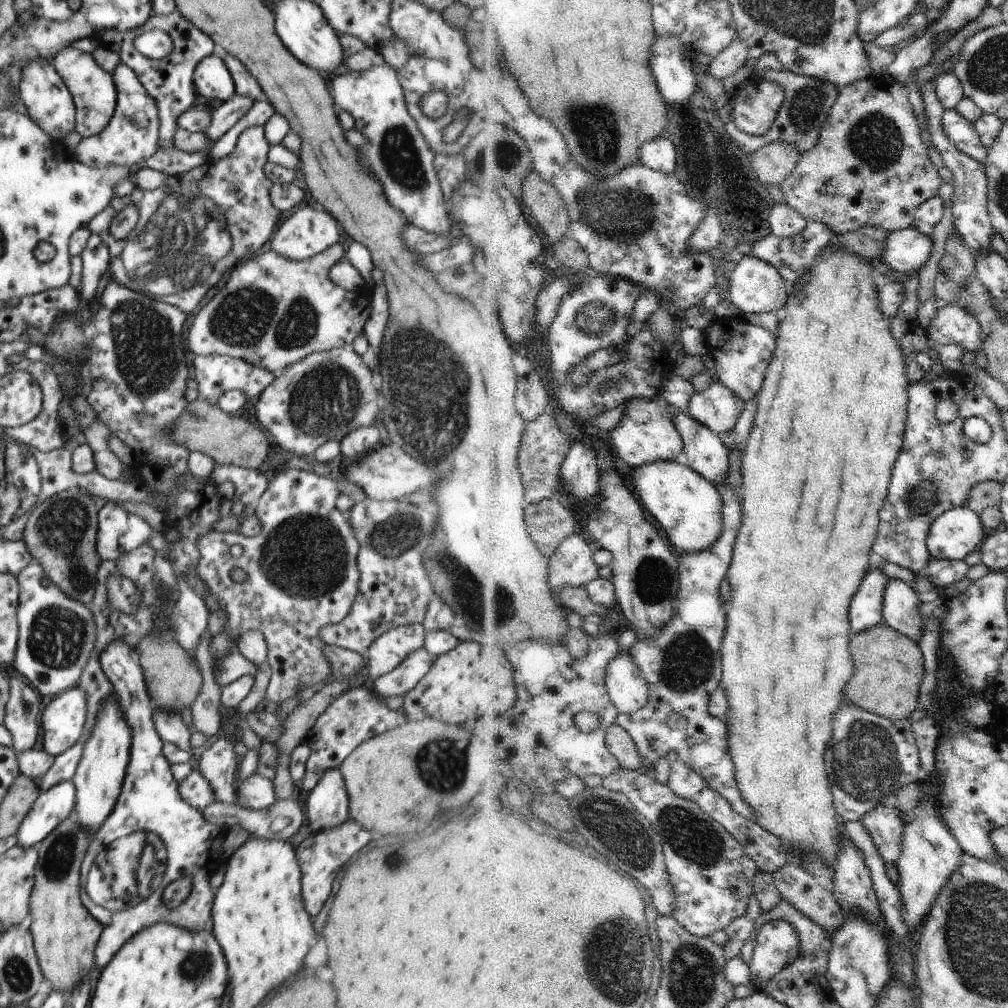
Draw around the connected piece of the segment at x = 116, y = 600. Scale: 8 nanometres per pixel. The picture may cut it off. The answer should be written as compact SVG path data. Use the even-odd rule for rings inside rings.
M110 574L107 579L108 602L114 610L134 615L139 608L142 591L134 582L120 574Z

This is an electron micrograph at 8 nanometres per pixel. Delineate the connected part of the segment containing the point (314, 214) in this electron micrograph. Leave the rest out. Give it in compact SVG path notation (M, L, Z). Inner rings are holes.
M320 204L301 205L294 214L290 214L276 227L274 236L270 240L270 248L288 260L308 260L338 243L341 240L341 232L341 226Z

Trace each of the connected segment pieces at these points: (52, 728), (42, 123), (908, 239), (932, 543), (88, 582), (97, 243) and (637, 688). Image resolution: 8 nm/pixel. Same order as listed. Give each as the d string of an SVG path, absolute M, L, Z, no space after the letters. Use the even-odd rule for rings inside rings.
M76 685L50 700L42 708L42 746L57 757L72 748L81 738L87 724L86 694Z
M46 58L44 60L30 60L26 66L21 67L18 90L20 90L20 98L27 108L26 114L54 142L60 144L66 136L75 130L75 104L72 95L64 84L63 78L58 76L53 64L48 62Z
M912 227L887 237L882 260L895 271L916 272L928 264L933 247L932 236Z
M958 507L940 514L928 531L928 552L932 560L964 561L985 539L980 516Z
M72 488L38 502L30 509L22 538L34 562L44 568L44 576L66 596L86 605L92 602L101 561L95 547L99 509L94 501L90 493Z
M91 233L81 258L83 268L79 294L83 301L90 302L96 298L96 292L101 287L100 285L110 268L109 250L107 244L102 242L102 237L99 234Z
M628 626L620 639L622 652L615 658L615 662L612 662L607 674L612 700L619 706L621 713L634 715L648 706L651 697L647 675L632 656L632 648L636 646L638 639L638 632Z

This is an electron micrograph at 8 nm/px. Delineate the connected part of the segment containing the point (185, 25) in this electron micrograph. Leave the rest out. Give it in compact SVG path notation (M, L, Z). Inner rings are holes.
M176 10L172 14L166 16L152 15L146 22L132 30L132 32L118 32L118 30L100 30L100 32L89 33L92 37L98 38L101 49L104 49L110 54L119 55L121 62L126 66L130 66L134 70L138 80L142 86L146 88L146 92L154 98L160 118L160 140L158 141L159 148L174 147L174 134L176 134L178 117L194 104L195 86L193 83L193 74L196 66L208 55L217 52L217 48L210 36L204 34L202 30L198 30L183 14ZM150 30L163 30L170 36L173 42L173 49L160 56L147 56L144 53L138 52L134 42L138 36L142 36L144 32Z

